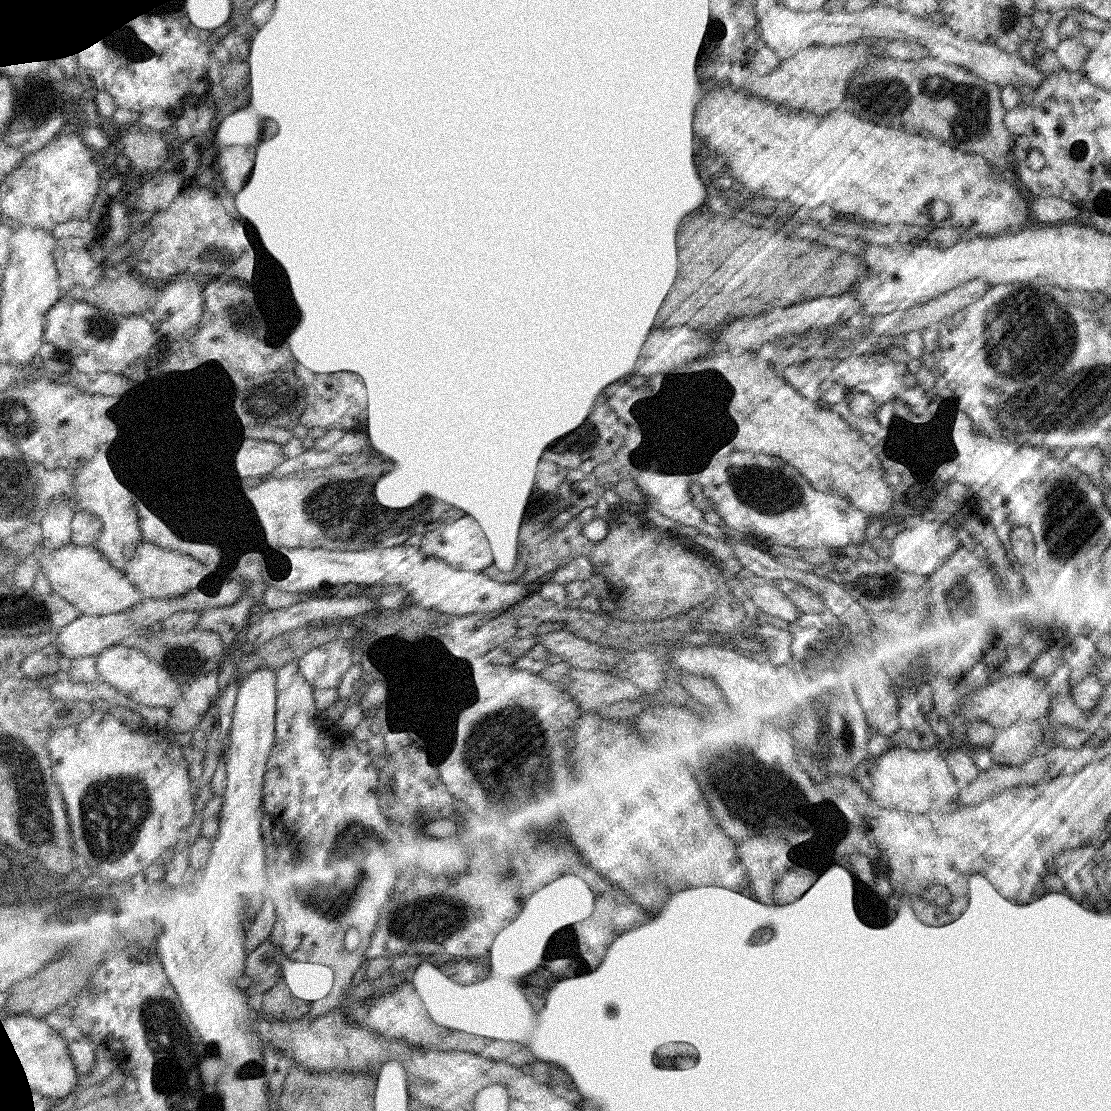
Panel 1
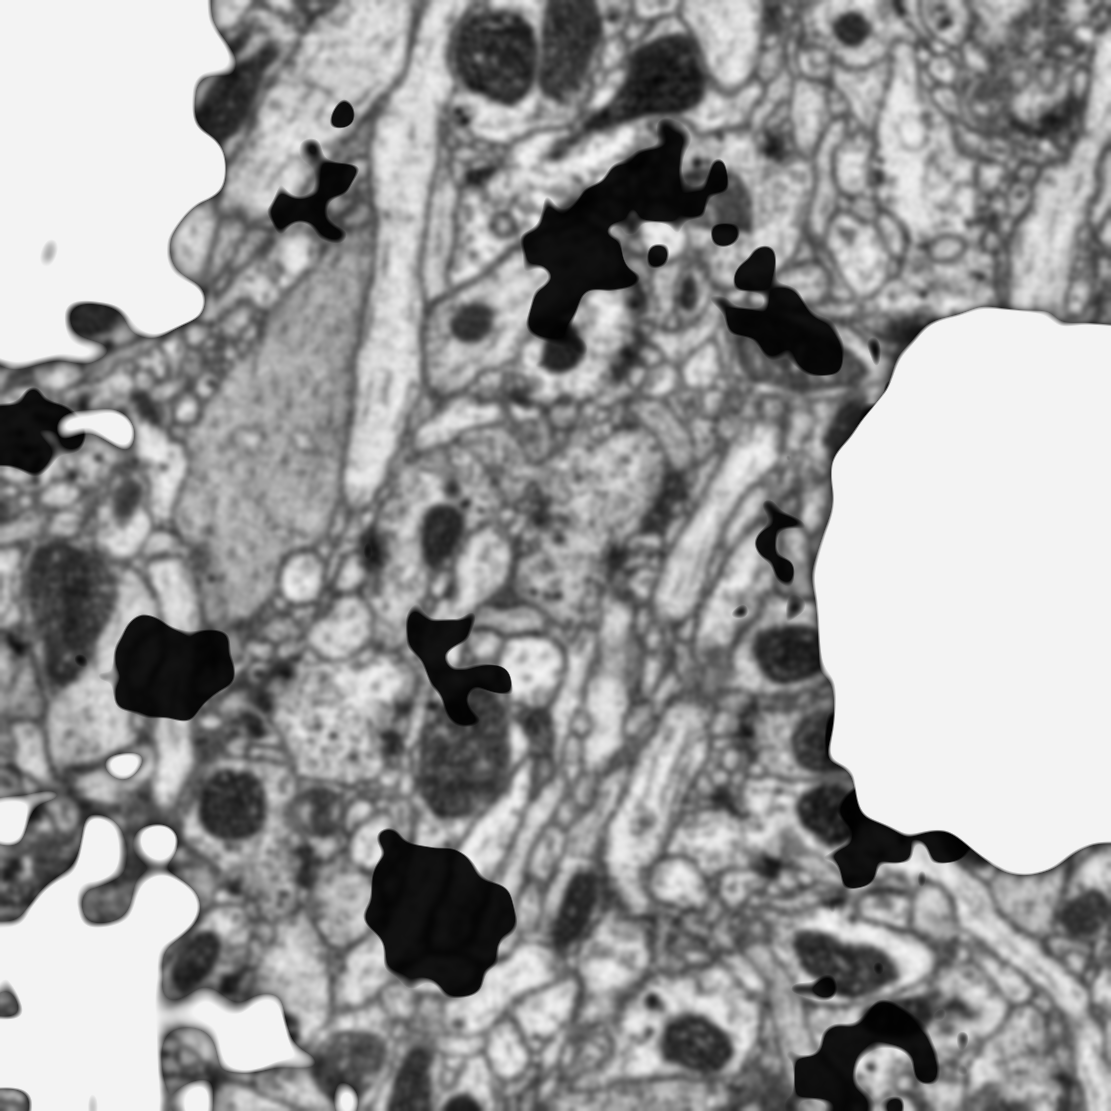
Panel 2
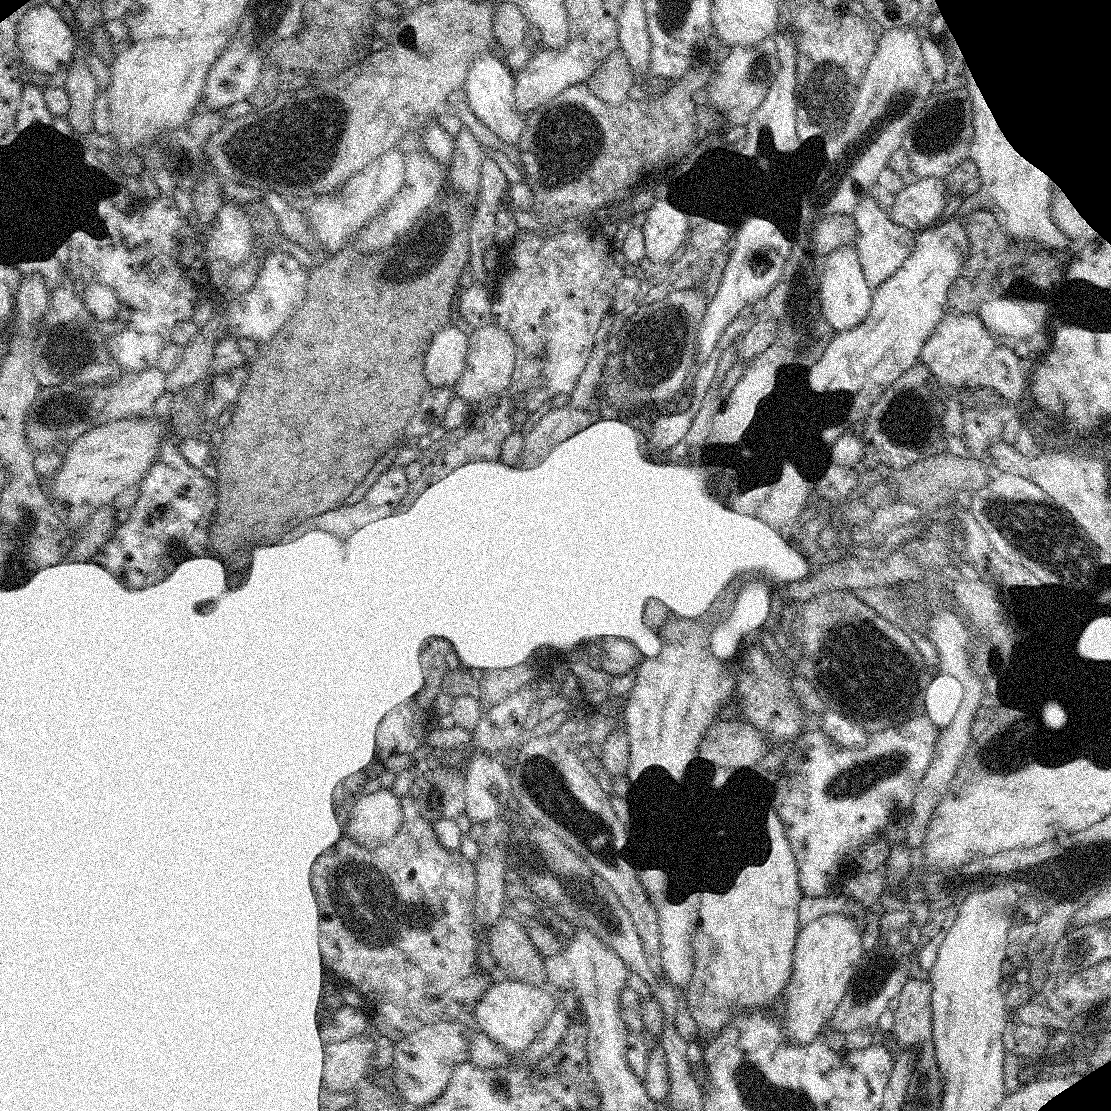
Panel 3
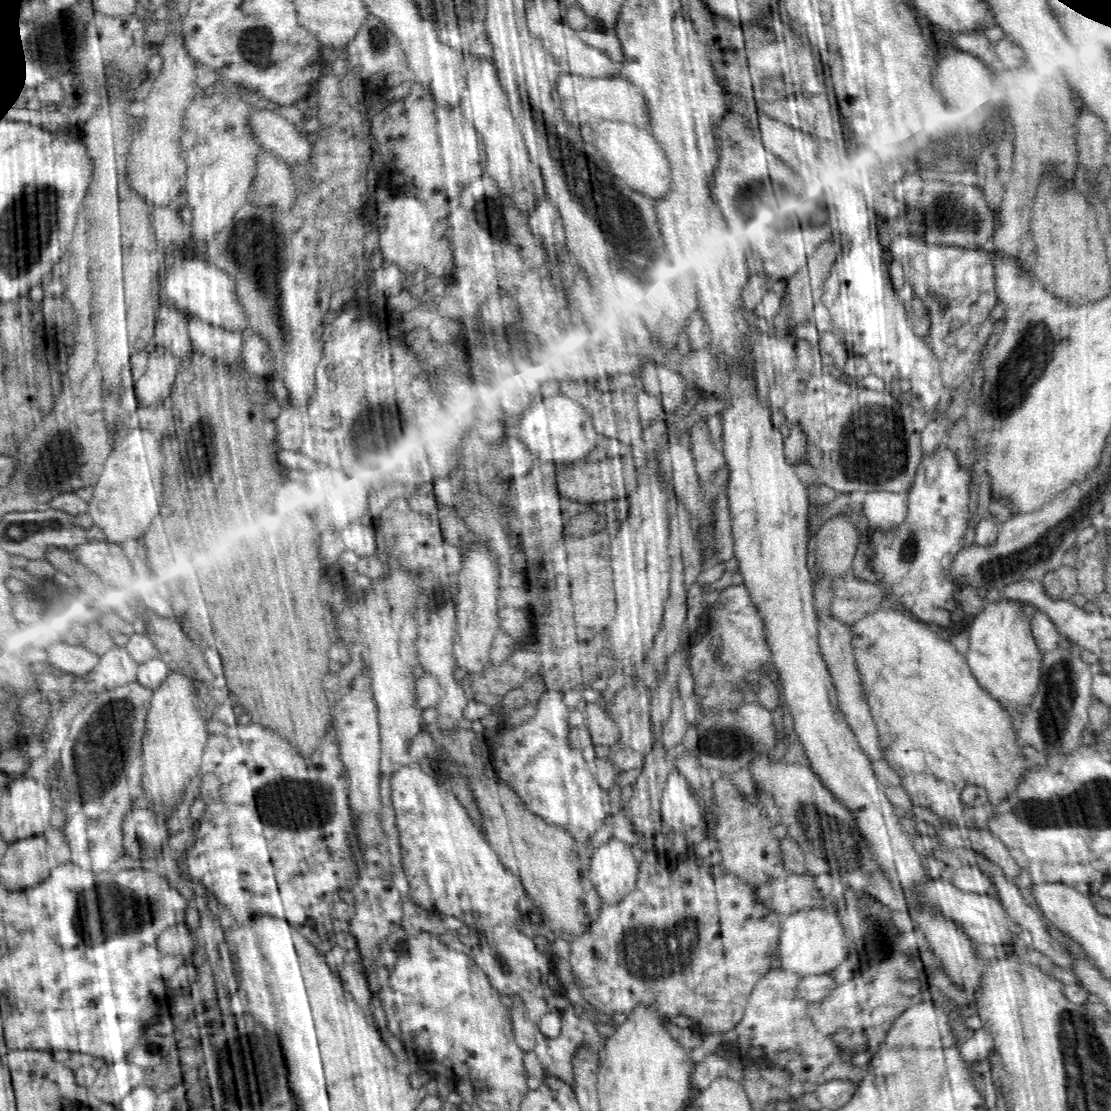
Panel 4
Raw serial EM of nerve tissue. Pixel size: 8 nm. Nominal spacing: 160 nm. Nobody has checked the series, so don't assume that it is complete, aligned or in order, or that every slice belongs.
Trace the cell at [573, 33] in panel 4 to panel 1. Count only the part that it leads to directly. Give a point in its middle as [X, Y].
[129, 671]

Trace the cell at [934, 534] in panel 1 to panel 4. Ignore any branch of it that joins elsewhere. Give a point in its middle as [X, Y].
[612, 871]

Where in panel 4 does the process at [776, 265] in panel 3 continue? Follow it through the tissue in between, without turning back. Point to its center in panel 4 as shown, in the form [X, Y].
[483, 100]

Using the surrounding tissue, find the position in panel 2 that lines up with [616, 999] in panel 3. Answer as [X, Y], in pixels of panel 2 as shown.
[908, 325]

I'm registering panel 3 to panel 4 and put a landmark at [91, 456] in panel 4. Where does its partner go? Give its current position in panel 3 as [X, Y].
[321, 161]

